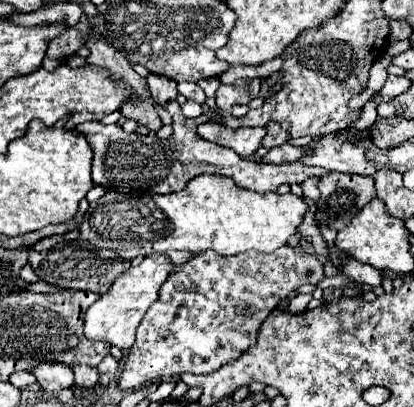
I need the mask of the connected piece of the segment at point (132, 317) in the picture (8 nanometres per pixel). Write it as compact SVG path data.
M151 254L139 266L129 268L125 274L113 282L107 294L103 294L95 304L89 306L85 314L85 336L91 340L109 340L113 346L121 348L123 352L135 344L135 330L145 314L145 310L157 300L161 284L173 272L173 264L167 254Z

